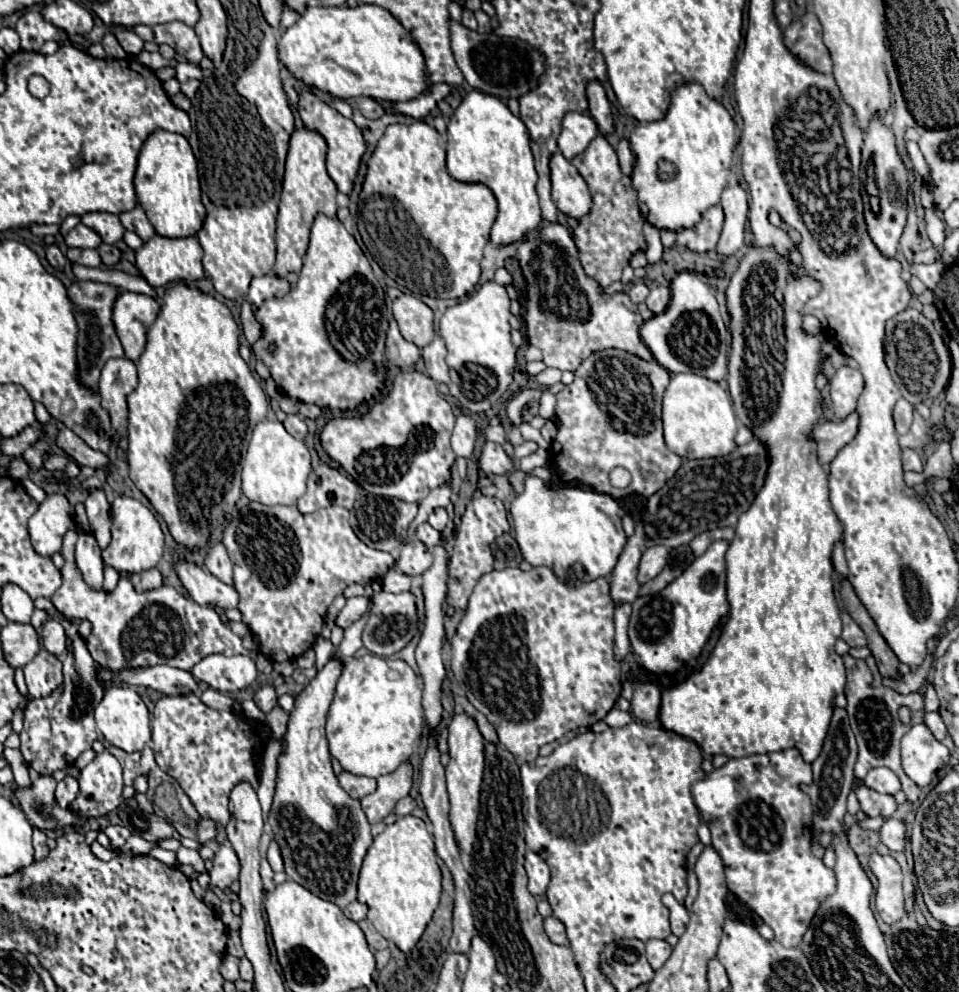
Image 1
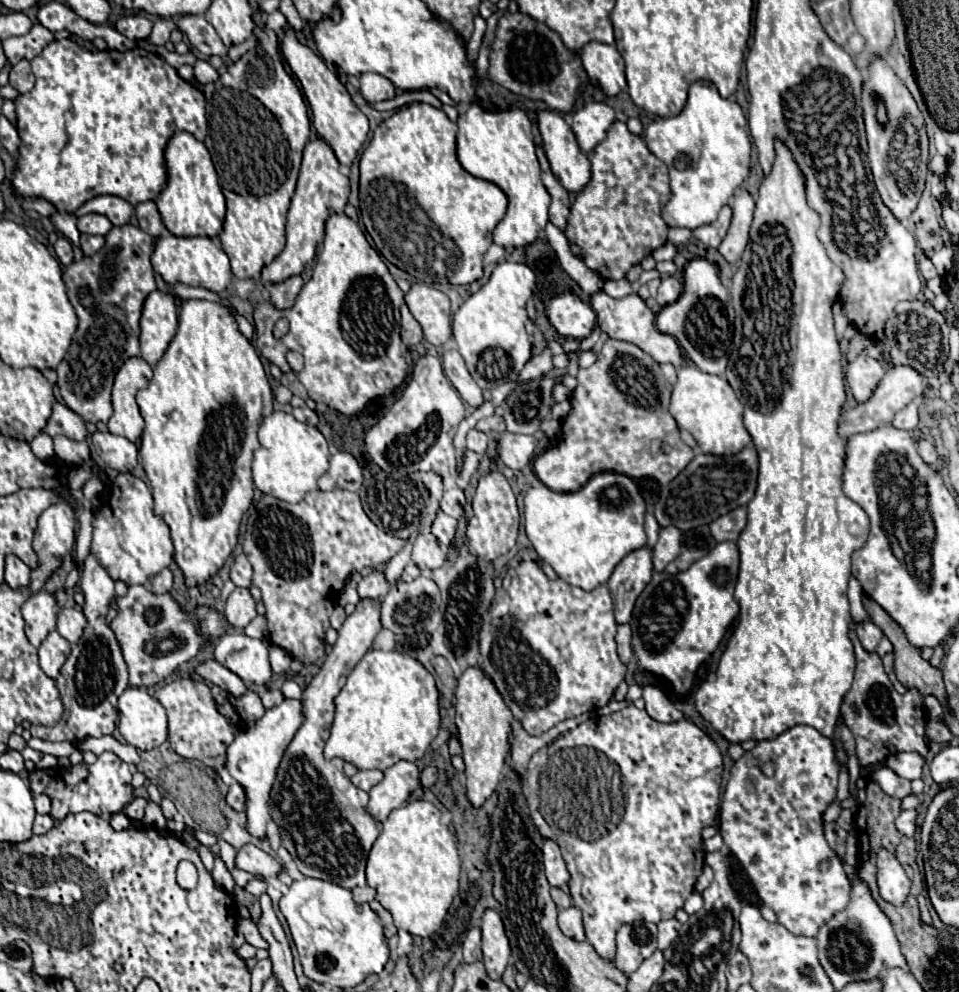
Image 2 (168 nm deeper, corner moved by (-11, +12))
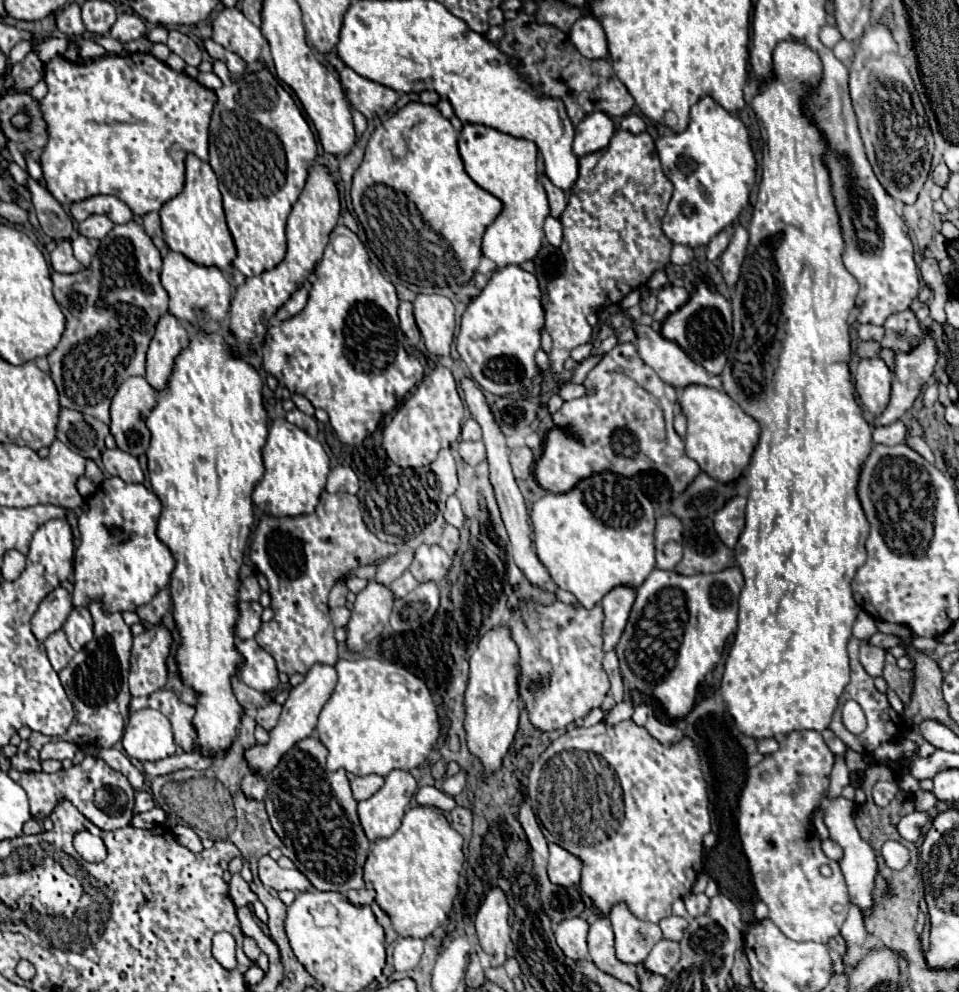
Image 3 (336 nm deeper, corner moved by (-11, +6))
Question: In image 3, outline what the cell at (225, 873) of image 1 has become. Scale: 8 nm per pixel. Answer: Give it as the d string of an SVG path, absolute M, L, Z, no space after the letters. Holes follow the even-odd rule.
M264 855L258 861L258 877L264 887L272 887L276 891L306 891L310 889L310 881L298 869L282 869L270 855Z

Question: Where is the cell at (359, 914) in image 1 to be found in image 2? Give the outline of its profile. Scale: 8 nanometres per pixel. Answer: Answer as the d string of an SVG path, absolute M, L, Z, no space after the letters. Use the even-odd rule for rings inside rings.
M368 885L366 887L354 887L352 893L354 893L356 903L370 903L374 899L374 895L376 895L376 891L372 887L368 887Z

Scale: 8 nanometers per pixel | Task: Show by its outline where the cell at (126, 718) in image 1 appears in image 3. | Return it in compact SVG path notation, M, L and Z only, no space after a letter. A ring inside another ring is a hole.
M140 709L128 715L122 745L126 755L138 761L166 759L176 751L170 721L156 709Z

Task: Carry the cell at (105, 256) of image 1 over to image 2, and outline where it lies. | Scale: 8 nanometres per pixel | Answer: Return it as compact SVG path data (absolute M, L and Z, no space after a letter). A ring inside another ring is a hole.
M126 223L108 231L106 243L98 253L68 265L62 273L68 299L78 315L78 329L62 363L56 367L56 385L64 403L88 423L106 423L110 419L114 375L126 359L140 355L138 337L142 303L150 291L156 291L150 263L152 249L154 239L140 227Z

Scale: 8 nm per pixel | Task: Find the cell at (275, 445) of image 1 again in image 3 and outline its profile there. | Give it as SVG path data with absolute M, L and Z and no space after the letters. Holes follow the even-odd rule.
M276 419L270 425L266 445L262 447L262 457L266 471L254 487L252 501L262 511L276 517L312 513L318 505L320 493L326 485L326 475L330 471L330 459L320 441L288 423L286 419Z

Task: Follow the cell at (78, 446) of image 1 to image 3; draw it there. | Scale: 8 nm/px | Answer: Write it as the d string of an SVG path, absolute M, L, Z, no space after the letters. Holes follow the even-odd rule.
M118 447L106 449L102 453L102 463L110 475L120 477L126 483L142 483L144 481L144 473L140 469L138 459Z

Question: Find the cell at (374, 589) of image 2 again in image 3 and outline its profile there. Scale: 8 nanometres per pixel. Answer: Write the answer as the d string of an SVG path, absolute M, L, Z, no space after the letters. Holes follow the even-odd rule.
M398 551L394 557L388 557L386 561L382 561L376 569L376 577L374 581L380 585L390 585L394 579L398 579L412 563L412 553L408 551Z

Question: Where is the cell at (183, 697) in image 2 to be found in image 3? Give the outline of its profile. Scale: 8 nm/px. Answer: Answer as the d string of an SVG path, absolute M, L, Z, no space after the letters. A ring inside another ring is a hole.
M160 689L152 695L148 695L146 699L136 697L130 701L130 711L142 709L142 707L152 707L158 709L160 713L164 713L168 717L168 721L172 723L172 731L174 731L174 741L176 745L180 745L186 753L192 751L200 751L198 743L196 743L196 727L192 723L196 709L182 703L180 697L170 691L170 689Z

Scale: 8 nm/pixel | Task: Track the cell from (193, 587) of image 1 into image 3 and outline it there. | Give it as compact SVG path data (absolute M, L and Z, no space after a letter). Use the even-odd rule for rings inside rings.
M238 601L238 611L240 611L240 615L238 615L234 633L240 639L252 639L256 635L256 631L260 629L262 607L256 601Z

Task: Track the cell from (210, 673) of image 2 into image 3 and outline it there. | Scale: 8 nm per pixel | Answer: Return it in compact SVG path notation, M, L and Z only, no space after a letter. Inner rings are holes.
M232 677L232 691L234 691L234 697L238 699L238 703L240 703L240 707L242 709L258 709L258 707L262 707L262 705L266 705L266 701L264 701L264 695L262 693L258 693L258 691L254 691L252 687L248 687L246 683L242 683L240 681L240 677Z

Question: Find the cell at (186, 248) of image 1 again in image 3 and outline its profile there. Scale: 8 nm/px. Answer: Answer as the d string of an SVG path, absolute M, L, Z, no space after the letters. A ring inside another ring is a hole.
M168 251L168 255L162 259L160 281L162 281L162 287L166 289L166 293L170 297L168 309L176 319L198 325L206 333L220 331L226 315L230 313L232 287L218 267L204 267L204 265L190 261L182 253ZM198 313L206 313L206 319L198 319Z

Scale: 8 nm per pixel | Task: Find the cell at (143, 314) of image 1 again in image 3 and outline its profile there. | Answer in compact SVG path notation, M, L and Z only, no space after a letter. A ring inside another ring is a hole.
M164 313L156 323L156 333L146 353L146 381L154 389L162 389L162 385L166 385L174 357L186 345L188 333L182 323L172 313Z

